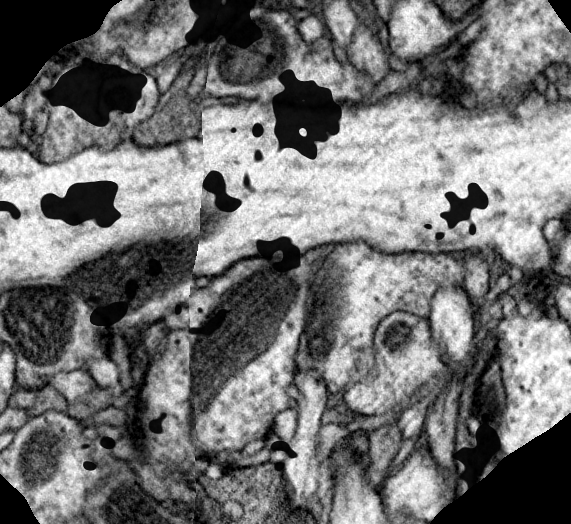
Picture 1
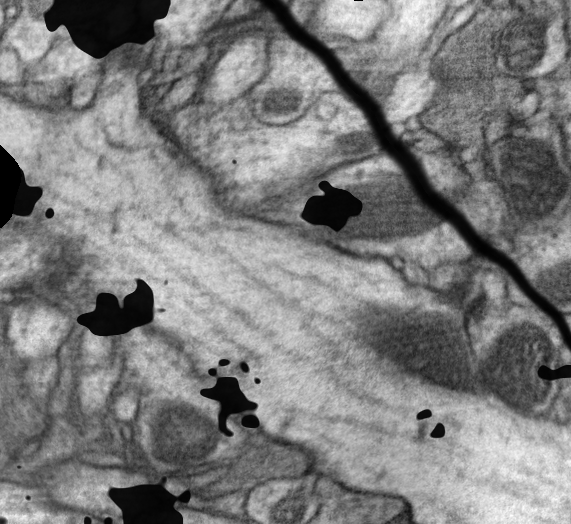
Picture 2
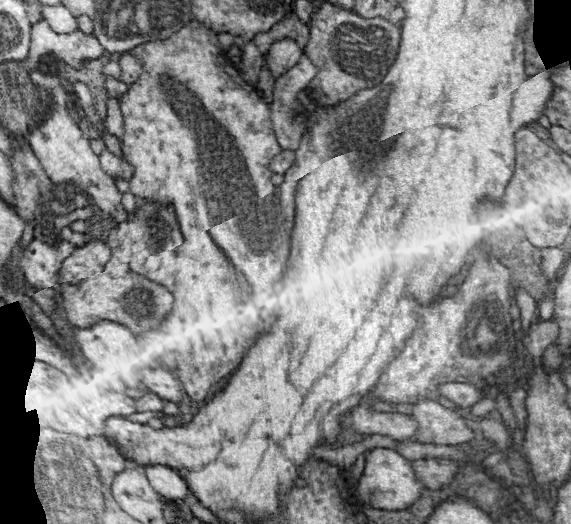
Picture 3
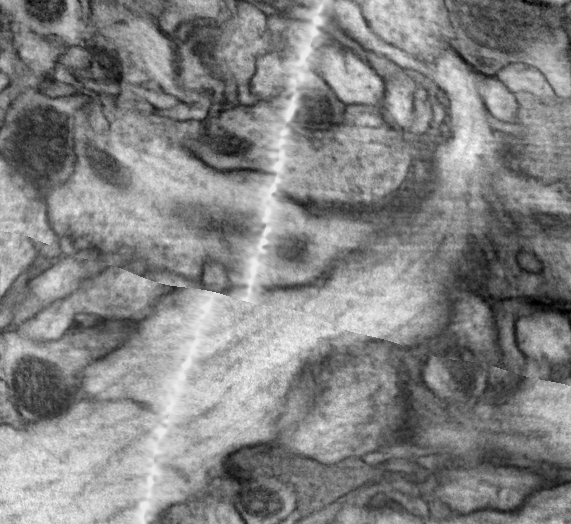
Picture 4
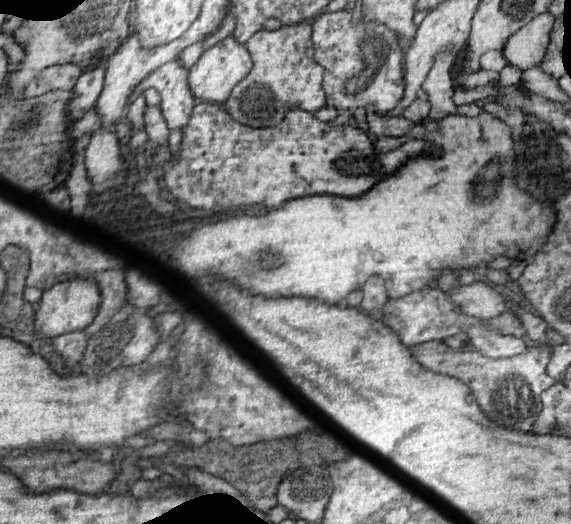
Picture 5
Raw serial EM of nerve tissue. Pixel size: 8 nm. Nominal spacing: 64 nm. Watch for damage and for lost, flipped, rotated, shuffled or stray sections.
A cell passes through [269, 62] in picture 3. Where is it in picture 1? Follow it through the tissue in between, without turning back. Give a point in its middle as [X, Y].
[74, 384]

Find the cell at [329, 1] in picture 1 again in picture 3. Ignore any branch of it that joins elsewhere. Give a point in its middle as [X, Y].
[443, 426]

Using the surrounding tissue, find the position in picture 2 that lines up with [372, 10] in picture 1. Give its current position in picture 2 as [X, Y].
[62, 376]

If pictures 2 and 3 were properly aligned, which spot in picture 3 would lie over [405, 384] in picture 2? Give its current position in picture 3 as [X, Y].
[410, 148]

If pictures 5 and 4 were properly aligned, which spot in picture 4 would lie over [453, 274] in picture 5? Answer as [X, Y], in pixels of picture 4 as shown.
[132, 252]

